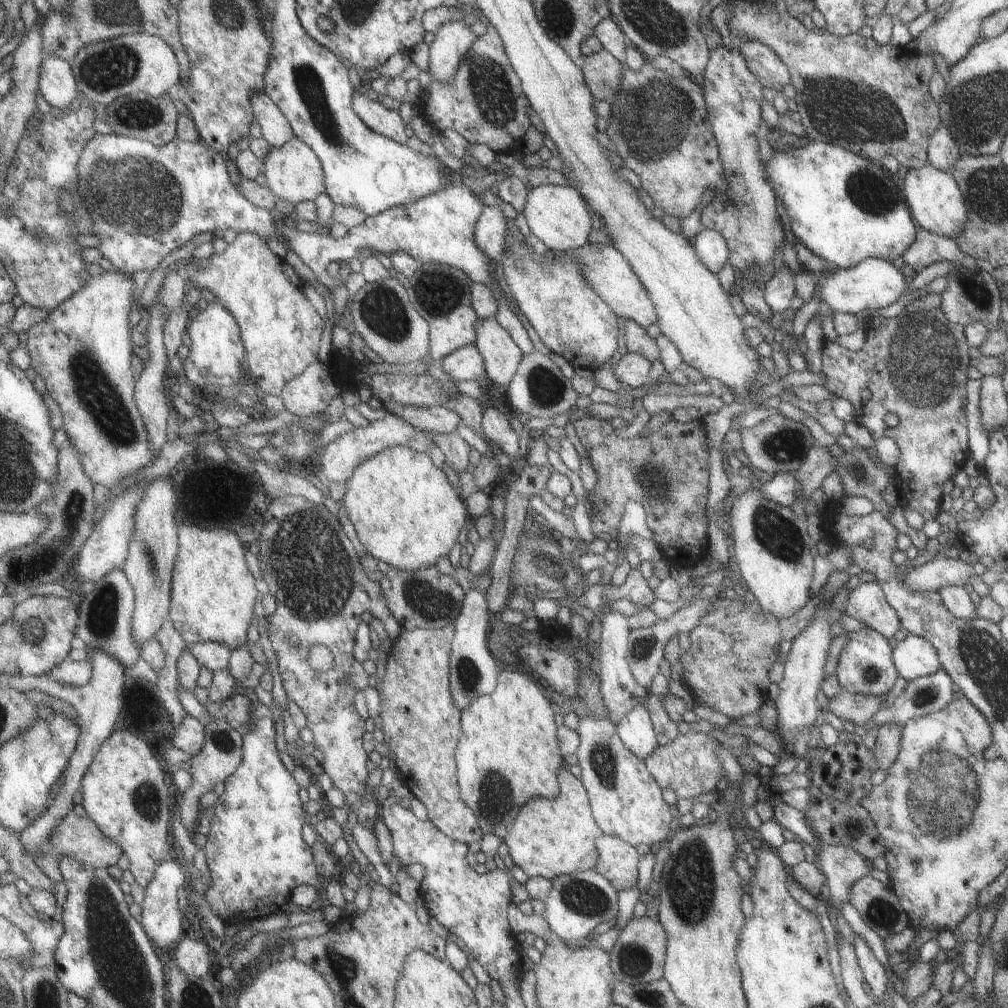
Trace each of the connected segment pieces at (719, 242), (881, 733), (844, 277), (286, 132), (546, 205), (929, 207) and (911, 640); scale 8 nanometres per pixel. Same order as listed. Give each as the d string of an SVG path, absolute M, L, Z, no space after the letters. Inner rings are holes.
M703 228L693 239L692 245L704 266L717 274L729 259L726 239L716 230Z
M886 724L877 728L876 744L872 749L878 769L887 769L892 766L899 753L901 732L903 726L901 724Z
M867 258L847 269L836 269L827 273L827 278L818 286L818 298L836 313L858 314L863 310L885 308L900 298L901 292L910 282L900 269L884 259Z
M258 91L254 94L253 107L263 136L275 147L283 147L297 137L290 119L267 91Z
M540 185L528 187L528 195L524 204L524 218L530 232L542 240L550 251L570 251L579 249L589 242L593 218L590 208L582 195L570 185Z
M926 163L920 168L911 168L905 176L902 194L920 229L943 237L957 238L963 234L969 221L969 212L964 195L950 170L943 171Z
M909 634L897 642L892 660L899 676L907 681L942 669L934 646L916 635Z

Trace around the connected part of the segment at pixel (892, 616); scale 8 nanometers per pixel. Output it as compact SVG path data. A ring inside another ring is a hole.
M876 581L858 585L844 601L842 612L887 639L901 628L897 612L888 604L883 588Z

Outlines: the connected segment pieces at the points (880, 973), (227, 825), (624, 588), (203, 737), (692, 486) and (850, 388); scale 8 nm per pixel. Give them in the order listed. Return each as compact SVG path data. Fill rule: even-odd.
M855 934L853 947L858 964L863 972L863 979L871 988L874 1003L877 1003L883 999L885 988L887 987L887 972L872 952L870 945L865 942L863 936Z
M259 700L252 702L250 713L253 714L254 722L251 731L244 735L245 759L238 772L227 780L226 790L216 804L217 812L212 819L206 848L213 878L213 885L207 890L207 902L211 905L214 914L224 923L242 920L245 921L245 926L254 919L282 912L284 904L292 902L293 892L298 887L324 886L313 846L309 846L302 836L302 830L309 822L310 815L306 810L306 803L300 798L302 786L282 762L276 744L276 713L271 706L266 706Z
M631 568L626 581L622 586L614 588L614 586L606 586L606 597L609 601L618 599L628 599L635 605L650 607L655 599L653 591L642 577L639 568Z
M186 717L175 730L172 744L192 756L199 755L207 741L207 726L196 717Z
M583 417L580 418L574 424L576 429L577 437L576 439L582 442L582 444L587 448L589 460L597 474L597 482L595 488L590 491L588 497L595 504L594 508L591 510L591 524L592 532L594 533L595 538L600 538L600 540L614 541L616 534L618 532L618 526L622 515L624 514L624 508L628 502L640 502L644 507L646 516L645 520L653 532L653 538L659 549L661 550L661 558L668 562L668 566L675 566L677 568L695 568L699 563L702 563L706 555L709 554L709 542L708 542L708 523L707 523L707 496L709 491L708 481L709 481L709 462L711 461L708 445L707 445L707 436L705 431L705 426L701 419L692 419L692 422L682 423L676 421L676 419L671 419L666 422L666 424L659 427L655 431L650 431L649 433L640 433L639 435L634 436L634 438L622 439L618 437L615 433L615 430L610 425L609 421L606 419L600 419L597 417Z
M924 294L924 296L916 298L910 302L905 308L895 317L882 317L880 315L875 316L872 322L869 322L866 333L865 341L862 344L862 348L857 351L849 351L846 347L841 347L837 342L828 342L824 346L824 363L820 372L822 376L825 375L826 390L838 395L839 397L849 400L854 405L855 410L855 422L859 425L866 426L871 436L876 439L882 437L891 438L900 449L900 458L897 466L895 467L895 473L900 474L902 478L902 484L906 484L908 492L912 494L902 494L900 498L900 504L904 504L906 508L911 508L916 512L919 512L925 521L936 518L940 510L940 501L942 498L942 485L946 480L951 480L965 465L966 461L970 458L969 452L969 438L967 429L967 418L965 413L965 384L967 383L967 370L970 362L970 356L968 354L968 345L965 339L965 327L962 325L950 322L941 309L941 294ZM862 390L870 390L870 398L864 400L862 398ZM886 414L896 414L898 416L898 424L894 427L888 427L884 423Z

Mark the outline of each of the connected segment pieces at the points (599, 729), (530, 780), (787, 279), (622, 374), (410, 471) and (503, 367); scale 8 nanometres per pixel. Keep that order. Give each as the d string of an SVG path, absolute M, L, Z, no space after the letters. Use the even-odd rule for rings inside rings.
M580 717L579 745L576 756L581 768L582 784L589 796L592 816L604 835L618 837L632 846L665 843L670 836L670 806L662 799L662 789L648 772L644 759L634 756L616 732L608 718Z
M500 666L496 688L494 688L490 694L475 698L471 705L462 711L463 713L461 718L463 720L463 737L457 750L461 795L464 797L466 804L469 805L469 807L476 813L482 830L484 830L486 834L495 834L498 838L501 838L501 840L508 834L509 828L514 822L518 812L521 811L521 808L524 807L530 799L533 799L534 797L546 797L553 799L558 796L559 782L557 774L558 771L566 765L566 763L564 756L559 749L557 739L558 727L556 726L556 723L554 723L554 712L552 711L552 706L550 706L551 702L542 690L544 690L544 688L540 688L540 686L528 678L528 676L524 676L524 674L520 674L520 672L513 672L506 667Z
M783 266L776 276L769 278L765 286L764 298L774 315L781 314L787 308L795 305L793 274L794 272L788 266Z
M628 351L618 360L613 369L614 376L618 382L631 388L642 387L650 382L648 373L652 363L645 356Z
M390 447L385 451L382 451L380 454L373 456L364 464L361 464L358 467L358 470L354 473L354 476L349 478L347 488L348 492L343 502L345 503L348 517L354 524L358 536L365 548L376 559L380 559L396 568L404 569L405 571L417 571L422 567L434 566L445 556L450 556L456 544L458 544L459 541L462 541L462 534L468 526L466 524L466 522L468 522L468 505L466 504L465 499L462 498L461 493L458 492L456 485L450 482L448 474L446 474L446 472L434 462L434 459L430 454L420 452L410 447Z
M479 318L476 324L476 346L485 361L485 382L508 387L524 360L517 341L495 319Z

